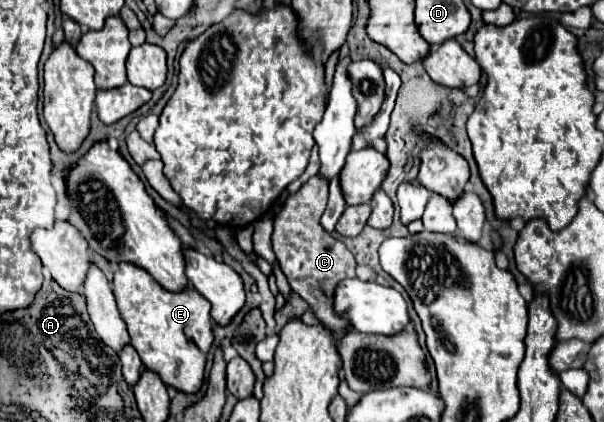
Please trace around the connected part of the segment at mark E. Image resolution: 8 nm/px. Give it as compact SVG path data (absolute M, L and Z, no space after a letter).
M119 263L113 275L113 293L143 367L153 369L165 385L195 393L203 383L205 355L213 343L209 301L191 287L171 293L133 263Z

